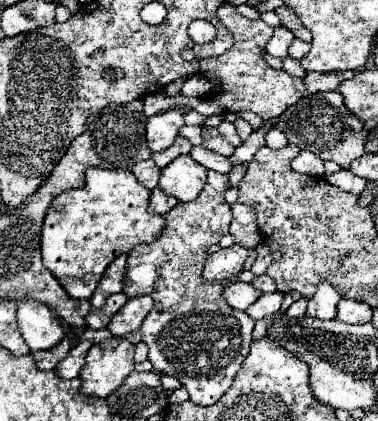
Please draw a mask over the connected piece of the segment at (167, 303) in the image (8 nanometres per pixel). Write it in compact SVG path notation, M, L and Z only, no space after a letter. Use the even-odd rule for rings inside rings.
M208 171L206 185L198 199L178 203L164 215L166 229L158 239L138 245L128 253L124 277L124 293L128 297L148 293L154 299L154 309L140 327L142 341L146 335L148 361L154 365L154 371L176 377L192 395L196 389L210 397L216 393L216 399L220 399L220 389L222 383L226 385L226 379L232 385L234 375L250 351L254 331L254 319L230 309L222 299L222 289L236 279L232 277L222 283L206 283L202 279L206 249L218 244L232 221L230 205L224 199L226 189L228 175Z

